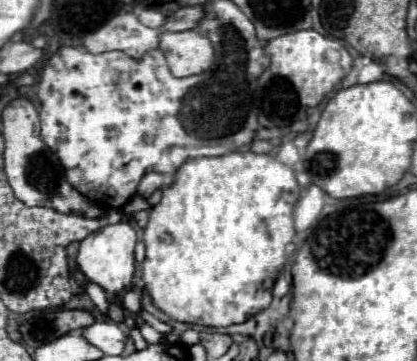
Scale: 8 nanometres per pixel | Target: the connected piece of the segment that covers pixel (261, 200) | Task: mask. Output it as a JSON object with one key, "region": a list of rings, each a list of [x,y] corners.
{"region":[[[234,151],[222,157],[186,161],[176,171],[174,183],[162,189],[162,199],[150,209],[150,219],[144,227],[146,257],[142,261],[142,279],[152,303],[172,321],[204,327],[244,323],[268,309],[272,287],[286,263],[286,247],[296,233],[292,213],[298,195],[300,185],[294,171],[272,155]]]}

